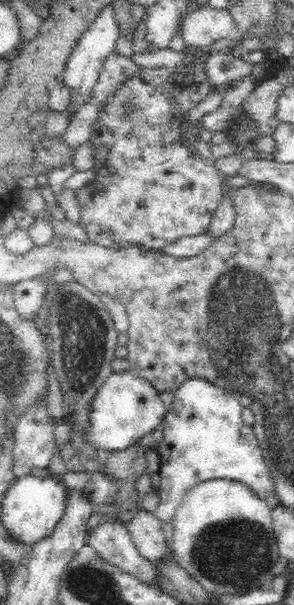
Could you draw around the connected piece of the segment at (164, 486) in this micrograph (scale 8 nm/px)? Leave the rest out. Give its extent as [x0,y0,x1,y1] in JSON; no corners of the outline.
[153,376,275,523]

